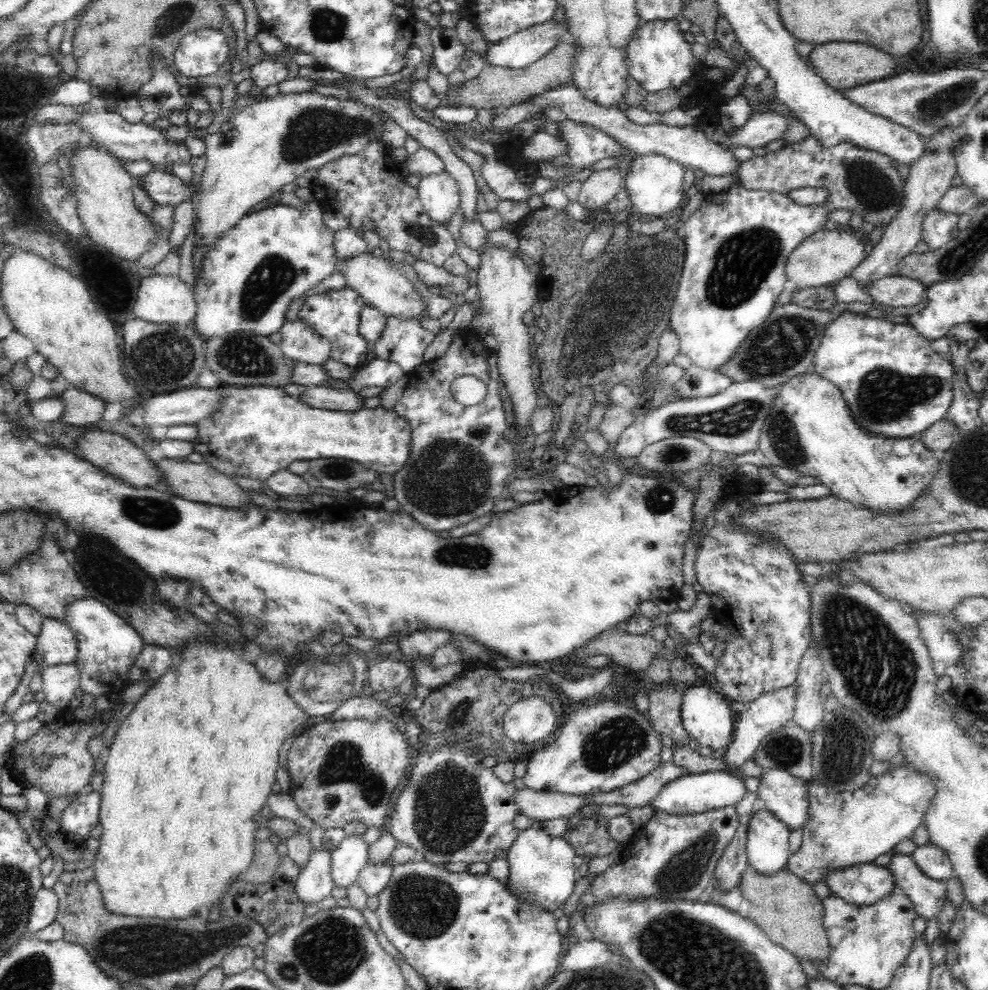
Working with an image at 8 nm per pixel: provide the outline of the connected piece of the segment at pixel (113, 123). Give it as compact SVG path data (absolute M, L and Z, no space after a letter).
M95 103L82 105L86 106L86 114L78 120L76 124L82 127L82 131L89 136L89 139L96 140L104 144L110 153L117 158L128 158L132 161L146 161L154 166L157 165L162 170L170 169L174 176L178 176L186 185L190 185L193 180L192 164L190 159L193 157L186 147L185 142L174 142L168 140L162 130L155 128L154 125L129 124L121 118L119 113L106 112Z

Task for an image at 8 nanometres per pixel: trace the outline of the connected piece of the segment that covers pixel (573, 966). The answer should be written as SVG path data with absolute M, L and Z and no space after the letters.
M596 939L578 941L578 943L566 946L559 964L560 971L585 971L598 968L607 962L616 961L609 949L609 944Z

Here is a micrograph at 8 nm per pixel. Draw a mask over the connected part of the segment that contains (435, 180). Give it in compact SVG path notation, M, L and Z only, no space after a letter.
M442 171L439 175L422 178L416 190L422 208L430 219L447 227L459 210L461 199L457 183L446 171Z

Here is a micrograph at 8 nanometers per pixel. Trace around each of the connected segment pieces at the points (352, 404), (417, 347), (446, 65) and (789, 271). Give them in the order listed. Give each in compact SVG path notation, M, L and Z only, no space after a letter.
M308 385L296 399L324 410L352 411L362 408L362 397L348 389L338 390L322 385Z
M387 317L386 330L373 346L371 356L395 362L410 375L424 362L422 356L436 337L418 321Z
M438 25L430 30L433 58L436 68L447 77L458 69L466 48L458 40L456 29Z
M820 229L789 254L785 277L787 280L795 282L797 289L827 286L834 280L842 280L848 277L850 272L864 259L862 236L856 238L852 232L836 229L834 232L826 232L826 230Z

